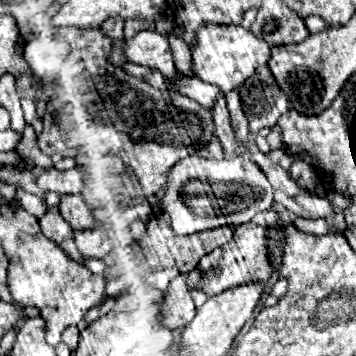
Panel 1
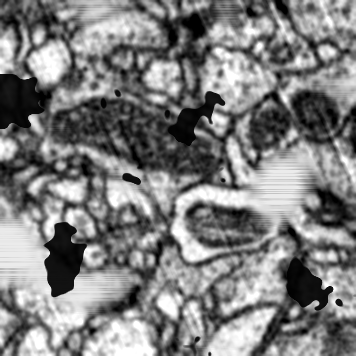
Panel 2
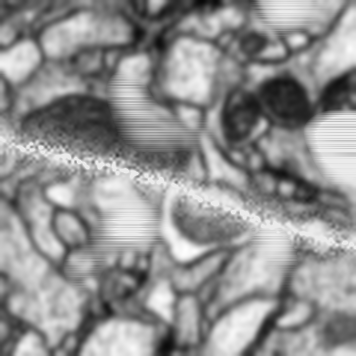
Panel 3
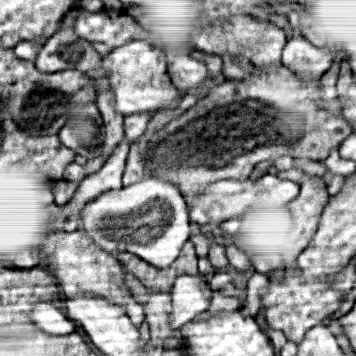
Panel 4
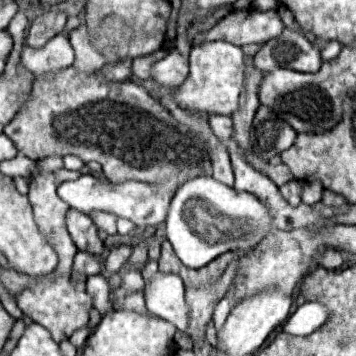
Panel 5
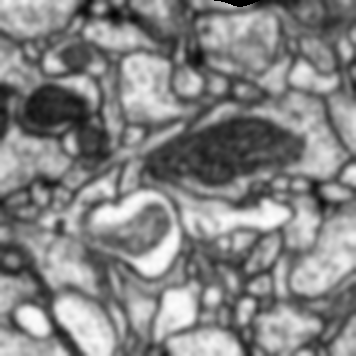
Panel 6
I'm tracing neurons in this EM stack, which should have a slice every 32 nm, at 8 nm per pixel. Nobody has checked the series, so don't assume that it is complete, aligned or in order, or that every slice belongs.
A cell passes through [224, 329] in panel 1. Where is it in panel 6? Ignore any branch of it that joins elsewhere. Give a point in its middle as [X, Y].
[79, 316]

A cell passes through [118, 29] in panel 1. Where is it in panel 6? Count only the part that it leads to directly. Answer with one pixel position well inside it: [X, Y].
[242, 92]

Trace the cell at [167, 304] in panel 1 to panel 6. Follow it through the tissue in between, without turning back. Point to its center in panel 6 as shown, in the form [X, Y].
[139, 308]

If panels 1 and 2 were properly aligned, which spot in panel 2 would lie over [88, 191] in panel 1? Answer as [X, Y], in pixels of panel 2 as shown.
[88, 200]

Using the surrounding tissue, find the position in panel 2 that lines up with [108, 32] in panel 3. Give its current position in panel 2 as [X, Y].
[140, 36]

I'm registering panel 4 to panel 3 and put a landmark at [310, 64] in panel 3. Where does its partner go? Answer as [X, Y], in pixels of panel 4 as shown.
[14, 76]

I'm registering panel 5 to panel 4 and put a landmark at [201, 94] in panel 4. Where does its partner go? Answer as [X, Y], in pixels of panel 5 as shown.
[154, 94]

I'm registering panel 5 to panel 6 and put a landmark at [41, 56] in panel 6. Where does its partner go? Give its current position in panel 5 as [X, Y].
[321, 54]

